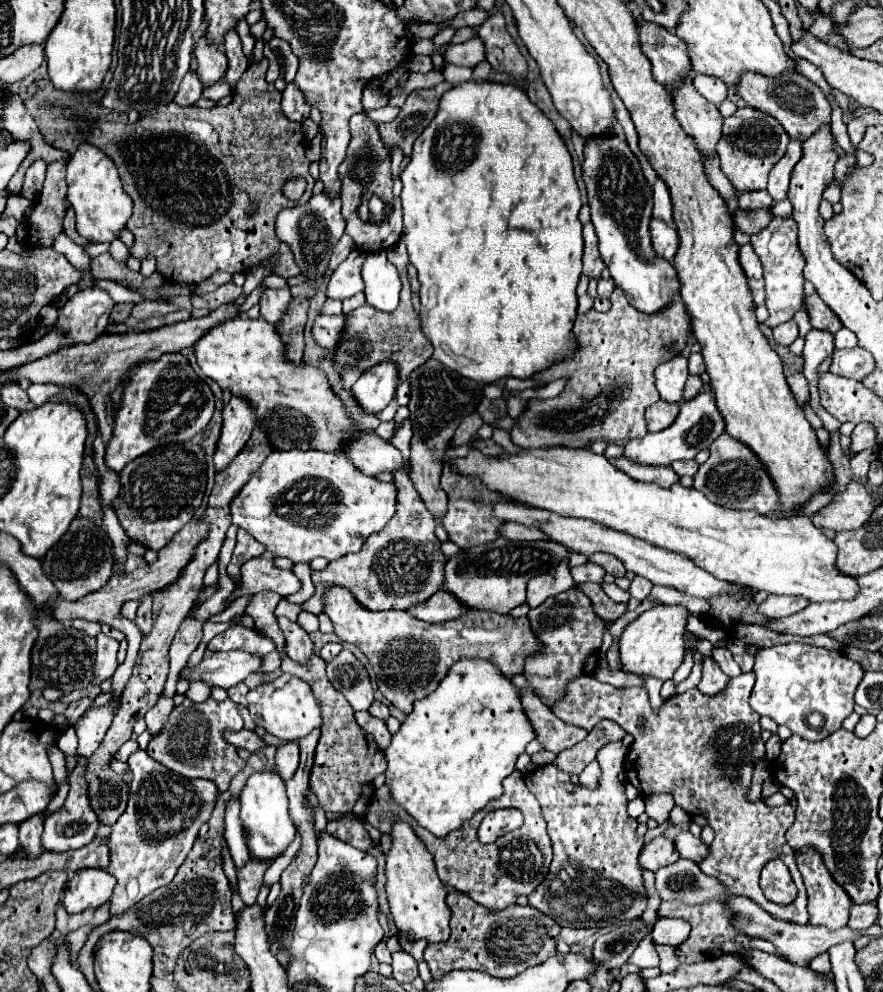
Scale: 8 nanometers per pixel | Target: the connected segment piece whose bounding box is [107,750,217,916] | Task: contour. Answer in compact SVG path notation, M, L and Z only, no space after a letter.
M145 750L129 756L133 774L127 810L113 824L107 836L109 866L107 872L117 880L111 896L111 916L121 916L153 890L167 886L193 848L199 826L205 824L215 808L217 786L209 780L189 780L171 774Z

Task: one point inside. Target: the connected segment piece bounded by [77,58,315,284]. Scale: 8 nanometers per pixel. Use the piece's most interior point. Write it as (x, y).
(190, 174)

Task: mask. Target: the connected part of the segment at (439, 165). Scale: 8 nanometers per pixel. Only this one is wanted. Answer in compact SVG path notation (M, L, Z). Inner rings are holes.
M463 82L441 98L437 116L431 124L421 132L421 136L413 144L411 162L401 172L403 180L403 224L405 230L401 234L401 242L407 246L409 260L417 268L417 276L421 282L419 298L421 298L421 328L423 334L435 348L433 358L441 364L449 366L457 374L477 382L477 384L493 384L505 378L521 378L527 380L543 370L547 370L557 360L565 360L573 356L579 346L573 336L573 324L577 318L577 284L581 274L581 256L583 256L583 226L577 218L581 208L577 182L573 176L571 154L551 124L551 120L527 98L527 94L513 84L495 84L495 82Z

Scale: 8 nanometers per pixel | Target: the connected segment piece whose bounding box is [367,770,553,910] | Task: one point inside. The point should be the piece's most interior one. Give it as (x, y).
(495, 875)

